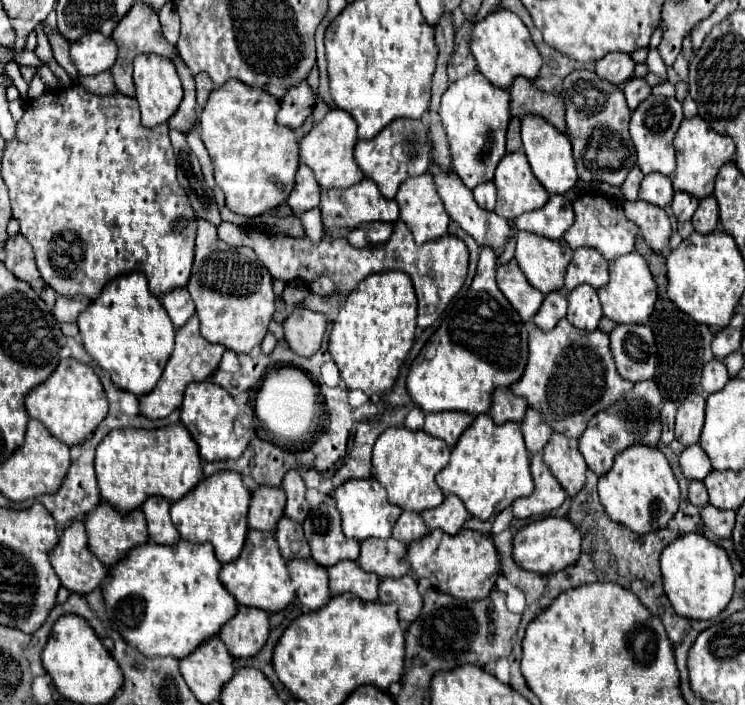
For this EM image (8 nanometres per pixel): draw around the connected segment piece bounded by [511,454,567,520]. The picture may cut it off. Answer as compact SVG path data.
M535 454L533 460L531 460L531 476L533 476L533 482L535 482L533 494L527 496L527 498L517 498L511 506L513 514L519 520L547 514L547 512L559 508L567 498L567 492L561 488L561 484L549 472L541 454Z

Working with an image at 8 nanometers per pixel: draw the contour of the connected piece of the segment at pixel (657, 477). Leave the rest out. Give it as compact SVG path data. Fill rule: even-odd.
M639 444L639 446L629 446L625 452L617 454L615 464L609 470L609 474L599 478L599 498L613 522L627 526L635 534L649 534L649 532L665 528L667 522L675 516L675 512L679 508L679 484L673 476L673 470L671 470L667 458L663 456L663 452L657 448Z

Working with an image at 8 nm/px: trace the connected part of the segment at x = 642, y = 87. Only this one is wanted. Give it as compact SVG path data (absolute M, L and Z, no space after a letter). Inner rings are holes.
M631 78L625 86L623 86L623 94L627 98L627 106L631 110L637 110L637 106L651 96L651 86L645 82L645 78Z

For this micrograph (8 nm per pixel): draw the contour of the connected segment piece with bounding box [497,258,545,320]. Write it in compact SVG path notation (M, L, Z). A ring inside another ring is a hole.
M515 258L497 268L497 284L523 320L531 320L537 314L545 296L527 282Z

